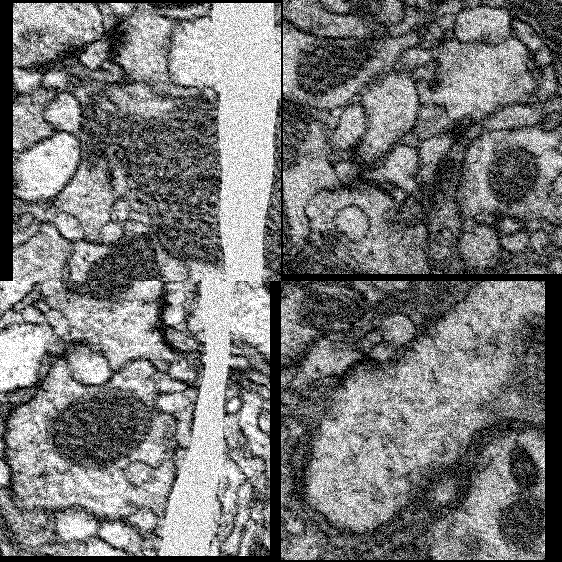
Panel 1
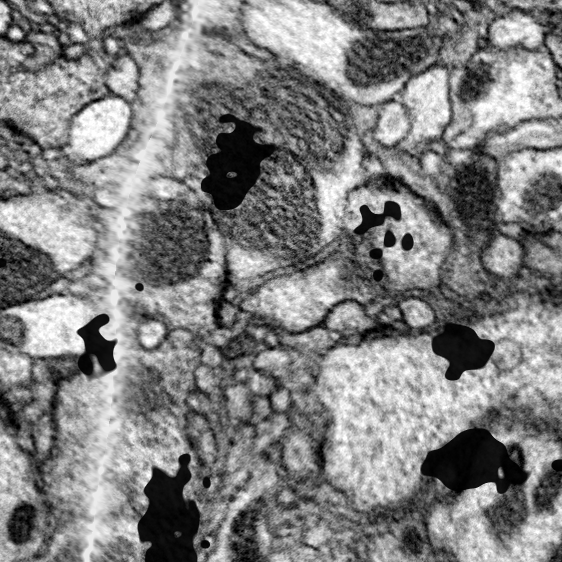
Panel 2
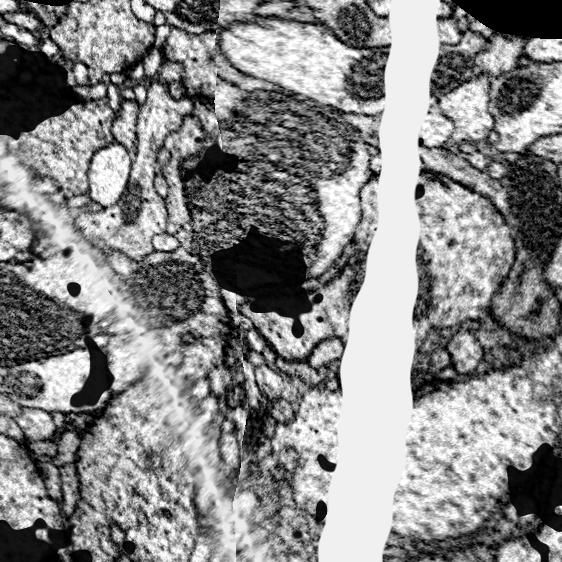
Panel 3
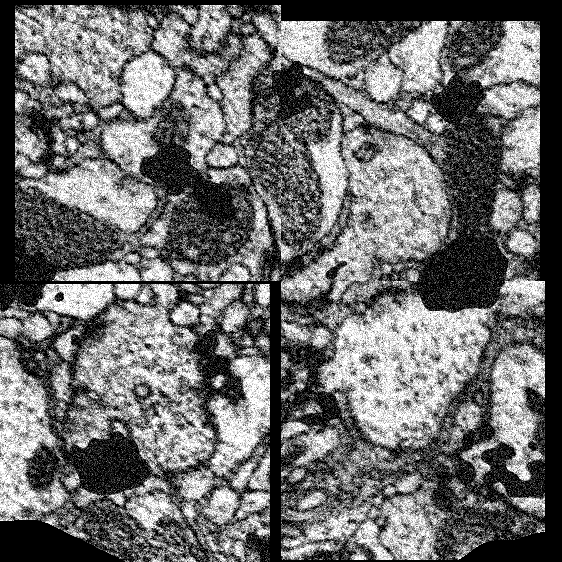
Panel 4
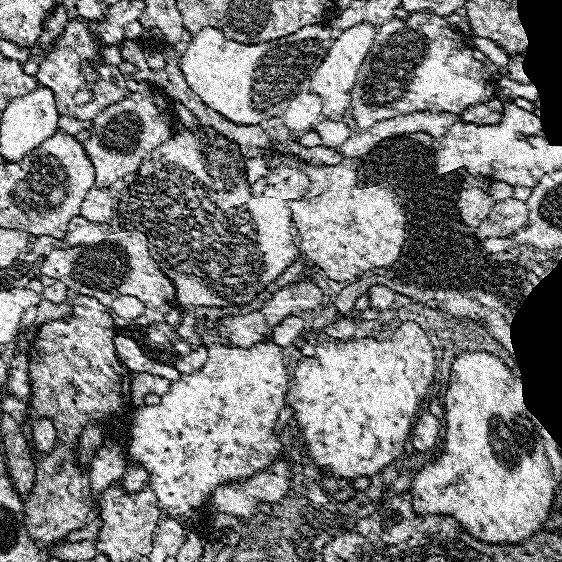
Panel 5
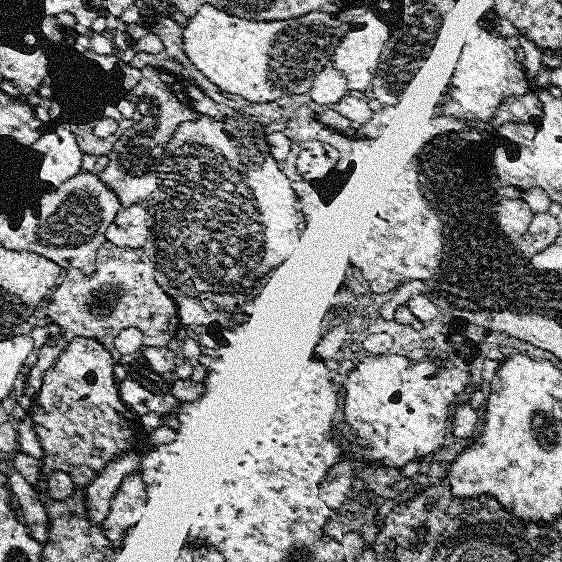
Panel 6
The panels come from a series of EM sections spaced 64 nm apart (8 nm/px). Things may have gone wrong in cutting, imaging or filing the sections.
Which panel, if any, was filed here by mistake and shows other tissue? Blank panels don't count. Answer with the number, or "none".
none

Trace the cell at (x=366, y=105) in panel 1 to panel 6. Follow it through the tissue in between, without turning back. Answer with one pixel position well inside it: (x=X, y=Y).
(x=358, y=56)

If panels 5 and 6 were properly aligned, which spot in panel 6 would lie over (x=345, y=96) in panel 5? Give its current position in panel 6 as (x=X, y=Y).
(x=369, y=76)

